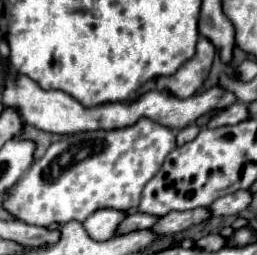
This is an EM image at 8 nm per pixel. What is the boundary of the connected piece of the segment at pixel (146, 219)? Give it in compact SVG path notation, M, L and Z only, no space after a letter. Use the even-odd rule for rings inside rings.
M136 212L136 214L130 214L130 216L120 224L118 234L126 234L126 232L134 232L134 230L142 230L142 228L152 228L156 222L160 222L160 216L152 216L152 214Z

